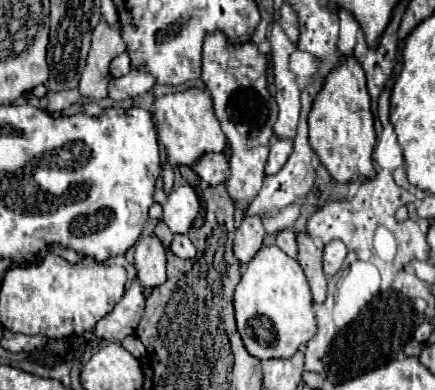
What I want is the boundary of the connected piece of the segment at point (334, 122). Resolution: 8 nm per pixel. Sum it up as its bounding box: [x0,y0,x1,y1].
[308,58,376,184]

